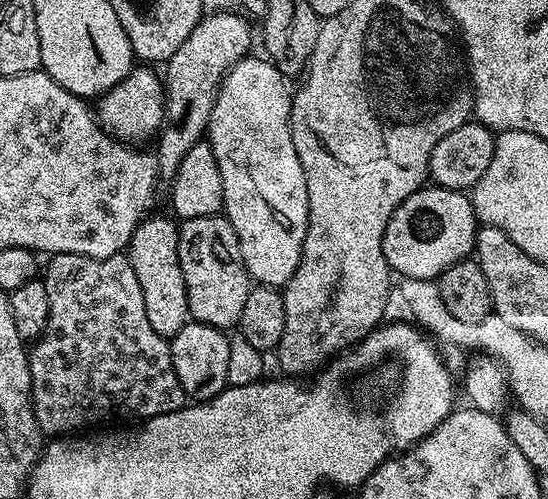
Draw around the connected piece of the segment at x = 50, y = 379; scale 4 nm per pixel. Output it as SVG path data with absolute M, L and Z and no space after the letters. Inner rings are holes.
M124 253L110 258L92 258L78 254L54 254L48 259L49 267L44 267L43 281L47 288L49 315L44 332L28 347L29 371L33 385L33 415L37 427L45 436L65 436L70 432L89 428L92 422L105 422L108 418L133 418L129 420L144 420L179 410L186 405L187 399L179 384L179 376L175 376L175 364L171 360L170 339L161 338L155 328L147 321L147 308L143 308L143 288L139 288L139 280L135 280L135 268L131 268L128 257Z

